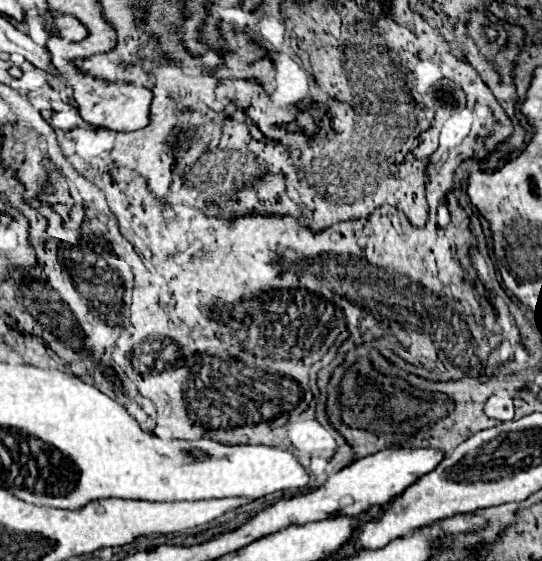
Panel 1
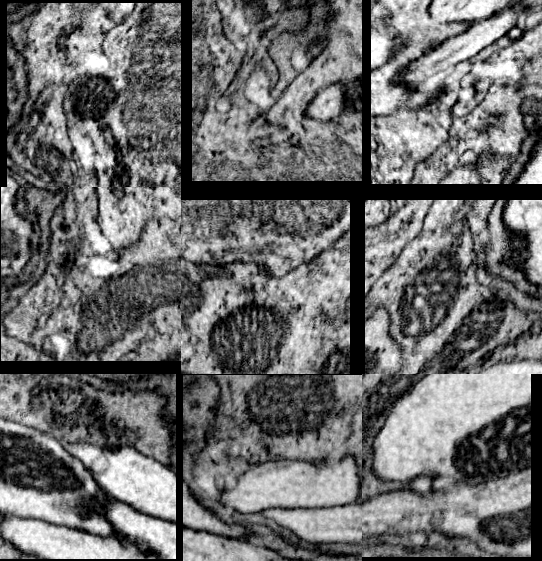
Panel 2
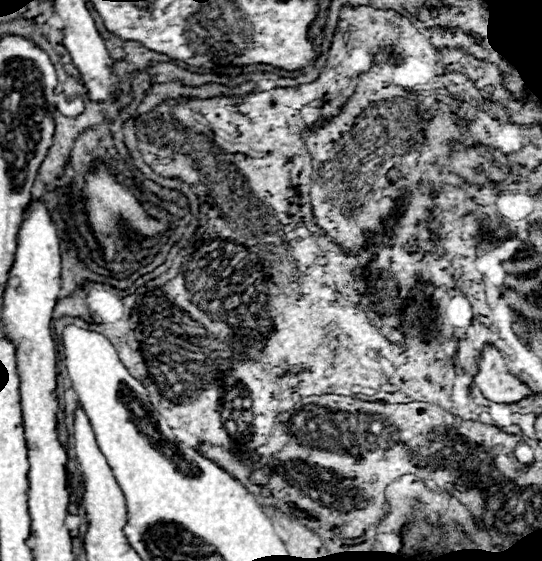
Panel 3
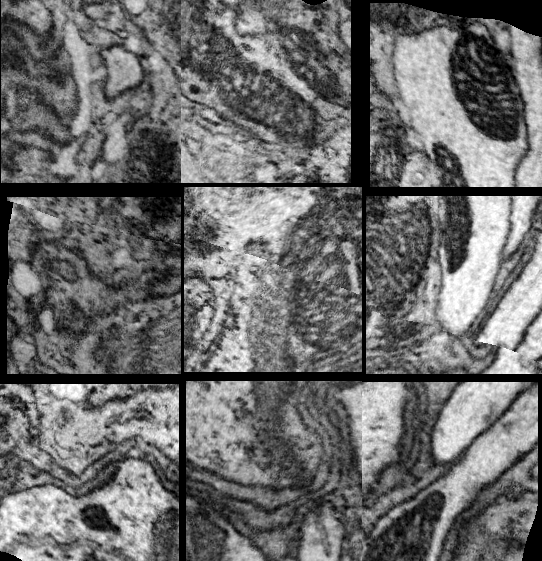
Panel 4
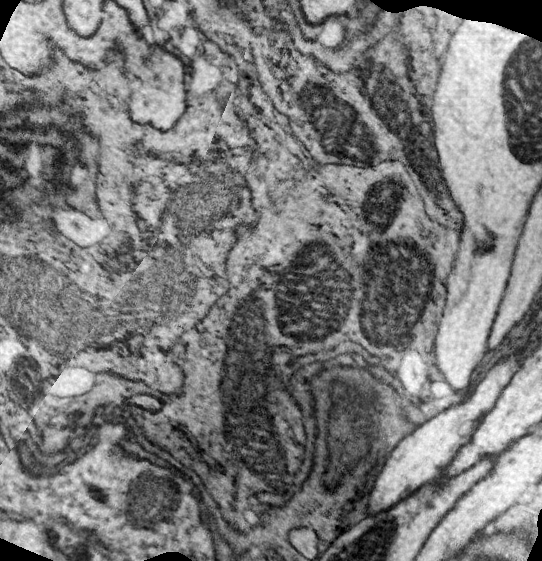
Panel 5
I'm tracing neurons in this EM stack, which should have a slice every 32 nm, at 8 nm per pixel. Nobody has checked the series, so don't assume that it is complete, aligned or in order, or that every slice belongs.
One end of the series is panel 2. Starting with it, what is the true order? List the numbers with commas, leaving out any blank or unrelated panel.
2, 5, 1, 3, 4

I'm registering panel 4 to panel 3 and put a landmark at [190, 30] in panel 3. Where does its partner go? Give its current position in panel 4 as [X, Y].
[213, 559]

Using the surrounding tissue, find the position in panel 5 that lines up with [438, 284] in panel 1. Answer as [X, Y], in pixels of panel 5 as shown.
[215, 417]

